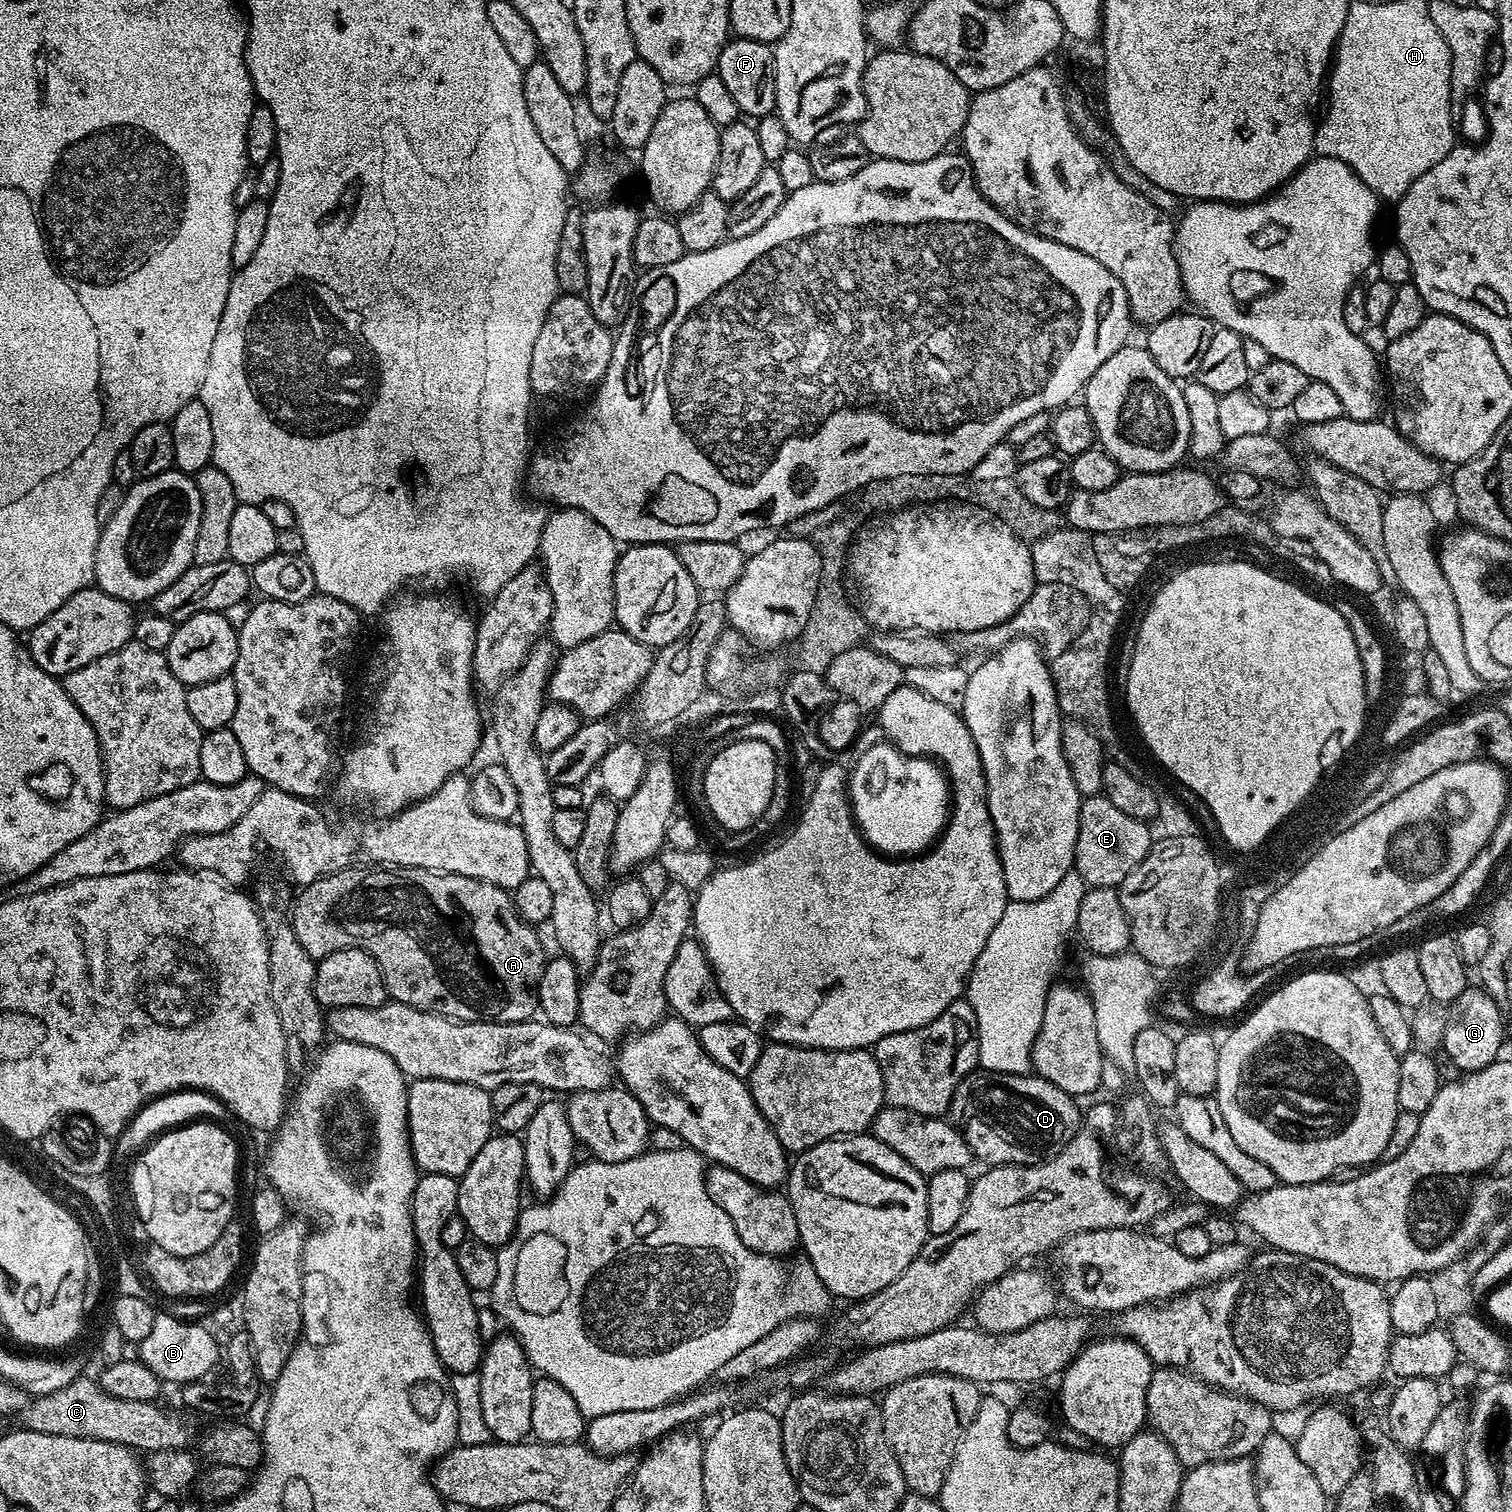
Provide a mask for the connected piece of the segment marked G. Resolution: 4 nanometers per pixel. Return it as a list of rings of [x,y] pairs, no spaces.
[[[1469,986],[1456,1000],[1447,1005],[1448,1012],[1444,1016],[1444,1043],[1442,1052],[1448,1055],[1448,1060],[1456,1068],[1461,1068],[1461,1073],[1478,1072],[1490,1066],[1501,1055],[1500,1047],[1504,1044],[1504,1024],[1500,1018],[1501,1007],[1497,1005],[1490,994],[1486,994],[1479,986]]]

